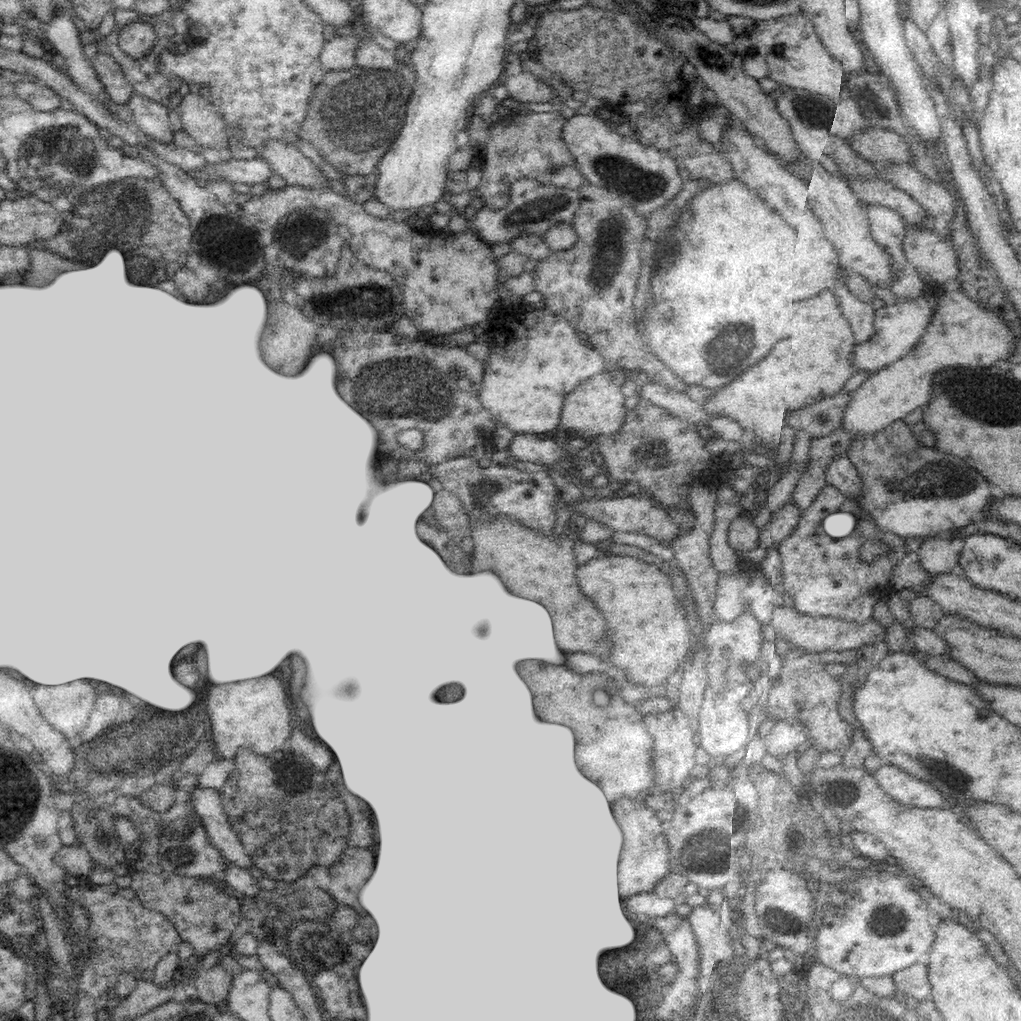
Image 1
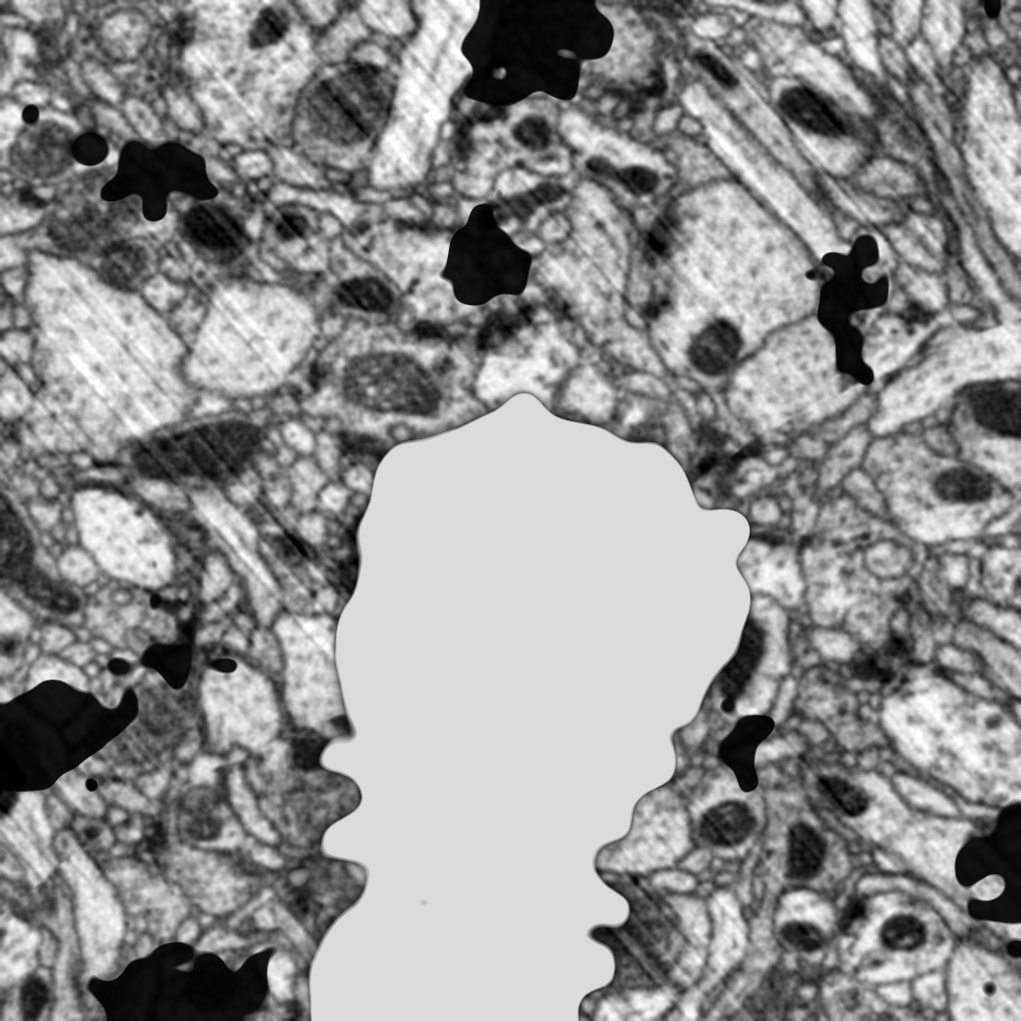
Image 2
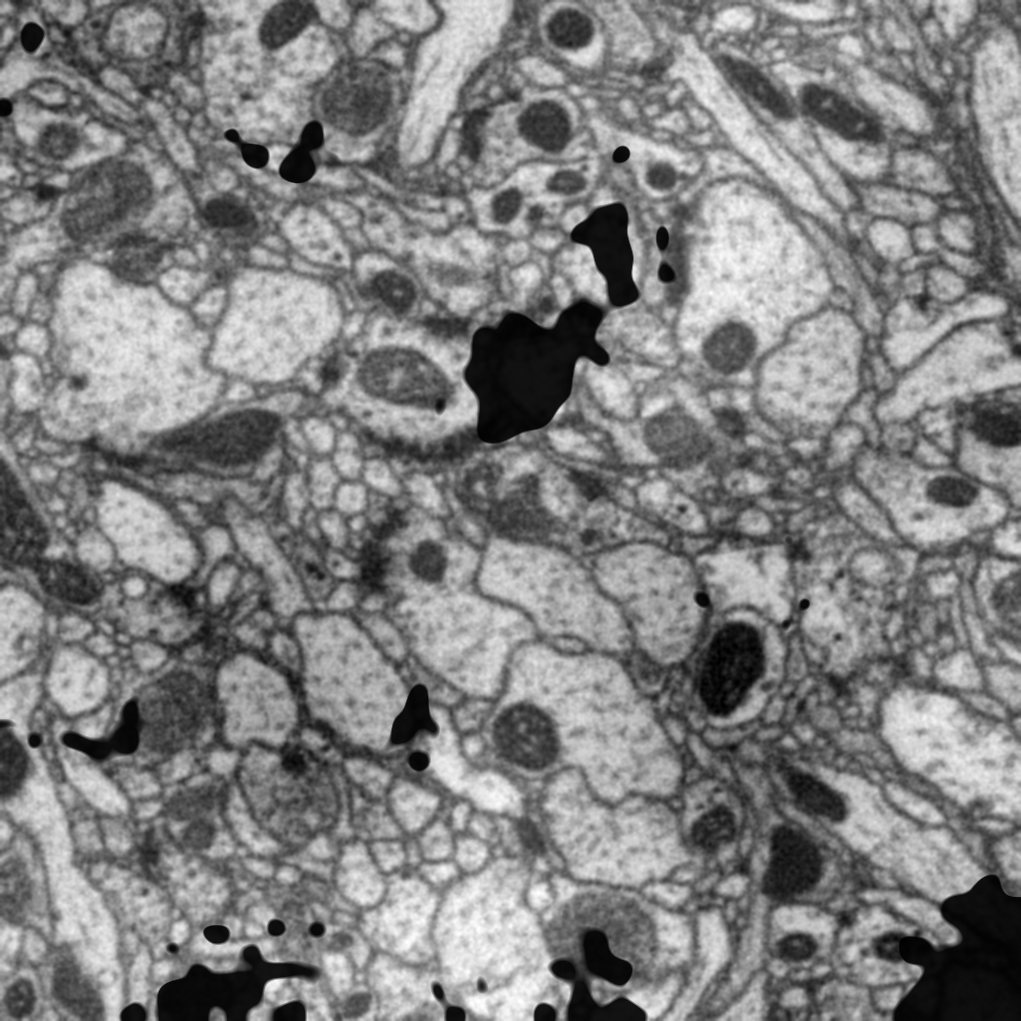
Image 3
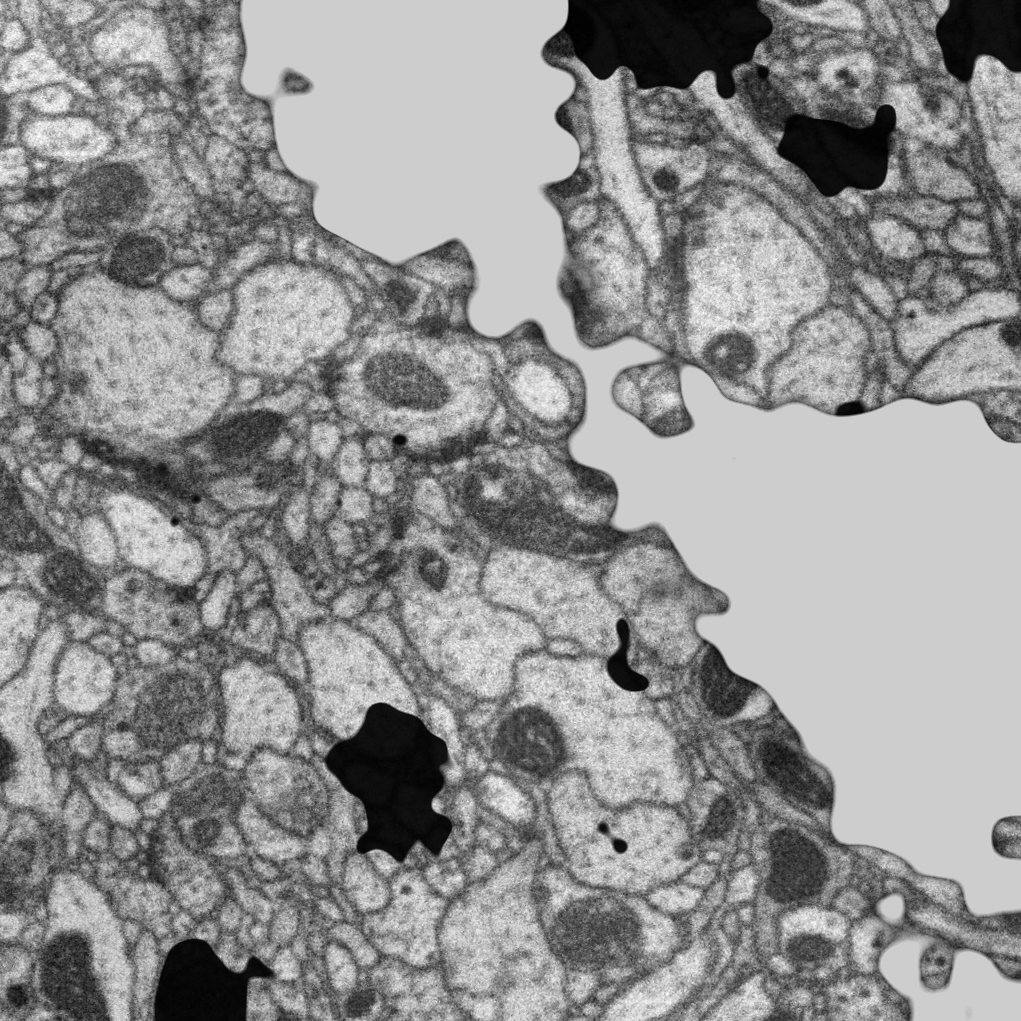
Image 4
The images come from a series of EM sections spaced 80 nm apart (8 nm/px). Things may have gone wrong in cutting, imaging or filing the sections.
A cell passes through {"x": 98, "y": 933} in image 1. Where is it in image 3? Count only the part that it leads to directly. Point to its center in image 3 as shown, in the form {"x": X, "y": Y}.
{"x": 140, "y": 904}

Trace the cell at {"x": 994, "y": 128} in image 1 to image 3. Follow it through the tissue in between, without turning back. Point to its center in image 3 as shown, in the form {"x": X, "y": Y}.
{"x": 1010, "y": 144}

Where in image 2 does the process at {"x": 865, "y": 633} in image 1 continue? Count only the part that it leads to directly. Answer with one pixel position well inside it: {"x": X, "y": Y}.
{"x": 833, "y": 645}

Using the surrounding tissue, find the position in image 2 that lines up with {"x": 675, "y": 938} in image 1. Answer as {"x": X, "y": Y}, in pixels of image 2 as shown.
{"x": 692, "y": 911}

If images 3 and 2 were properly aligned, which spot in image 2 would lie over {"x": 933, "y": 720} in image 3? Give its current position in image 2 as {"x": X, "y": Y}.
{"x": 948, "y": 711}

